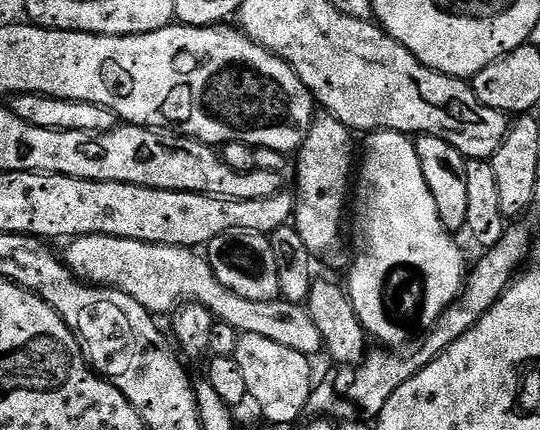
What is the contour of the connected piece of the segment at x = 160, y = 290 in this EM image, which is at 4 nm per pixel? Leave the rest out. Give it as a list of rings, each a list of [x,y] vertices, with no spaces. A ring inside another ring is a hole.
[[[103,234],[76,238],[67,246],[70,247],[67,248],[66,254],[64,253],[64,261],[76,278],[81,278],[82,281],[89,282],[92,286],[111,286],[114,290],[124,292],[132,296],[136,304],[140,304],[155,316],[166,313],[169,315],[187,302],[199,302],[201,306],[210,310],[217,321],[236,328],[239,334],[265,336],[267,340],[273,340],[275,344],[285,344],[288,348],[293,348],[295,352],[307,356],[323,353],[320,331],[316,329],[316,324],[312,324],[312,316],[307,312],[305,305],[283,300],[244,300],[244,296],[236,296],[236,292],[228,292],[228,288],[224,288],[220,280],[216,280],[209,262],[201,253],[193,249],[185,246],[148,244],[140,240],[128,240]]]

